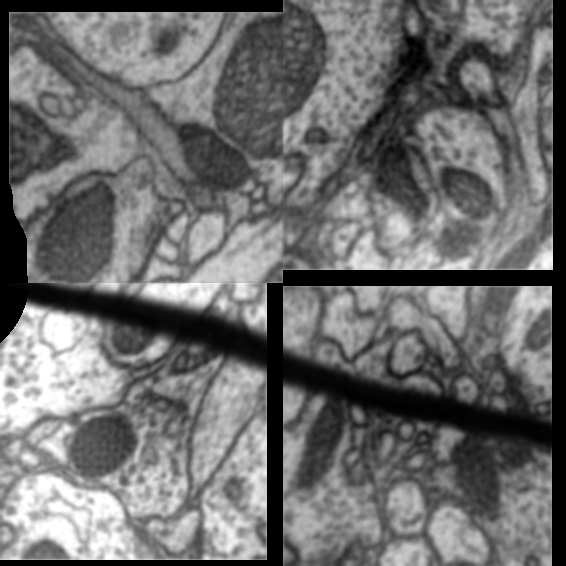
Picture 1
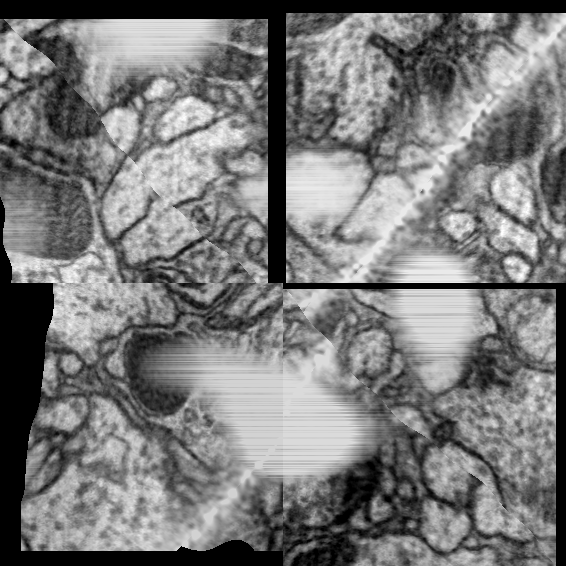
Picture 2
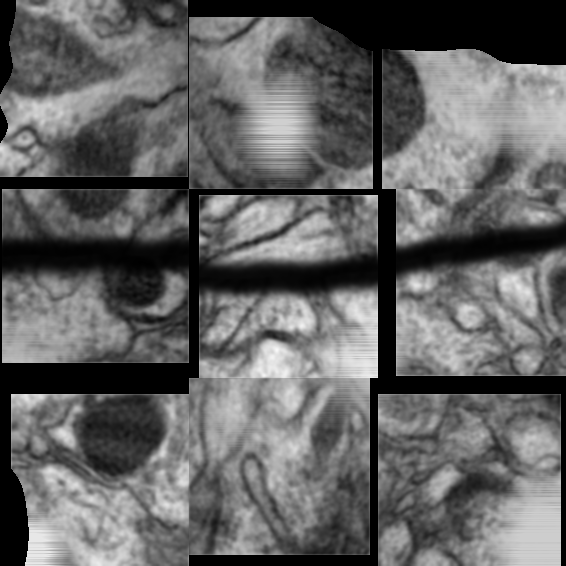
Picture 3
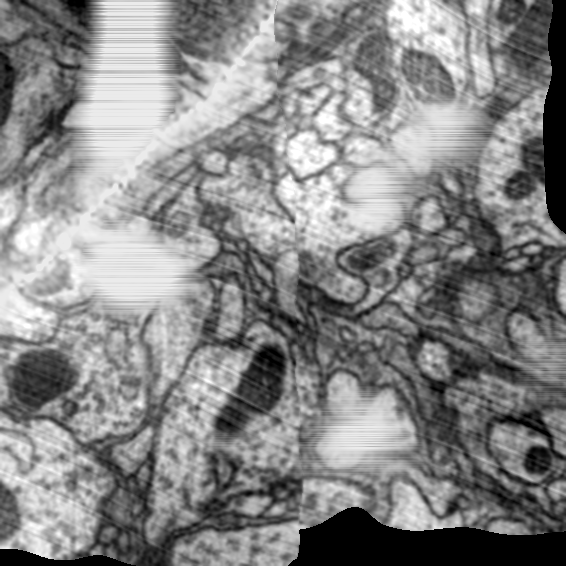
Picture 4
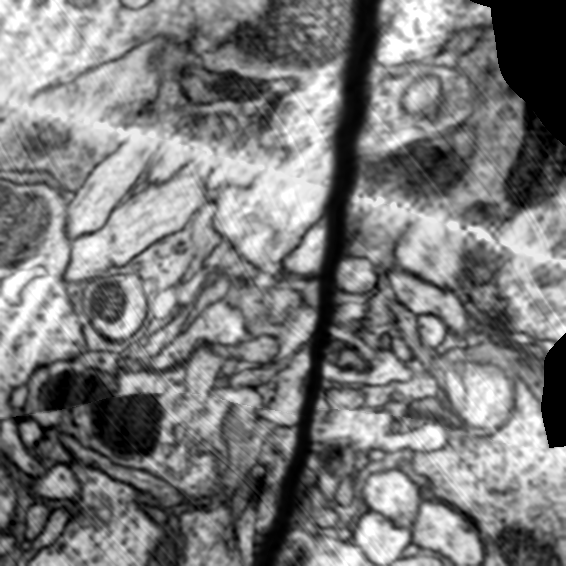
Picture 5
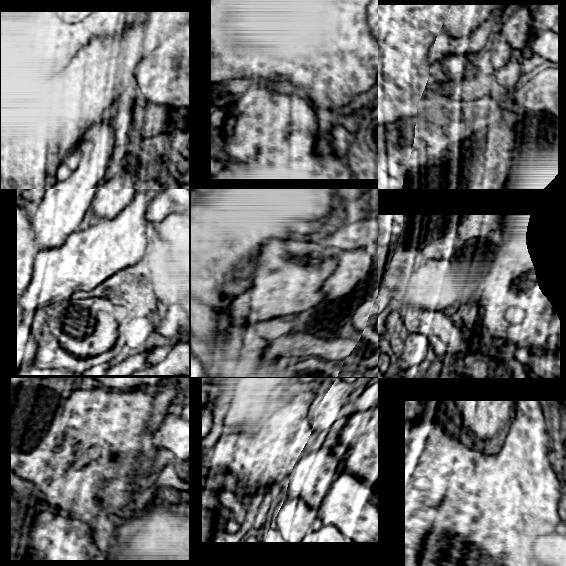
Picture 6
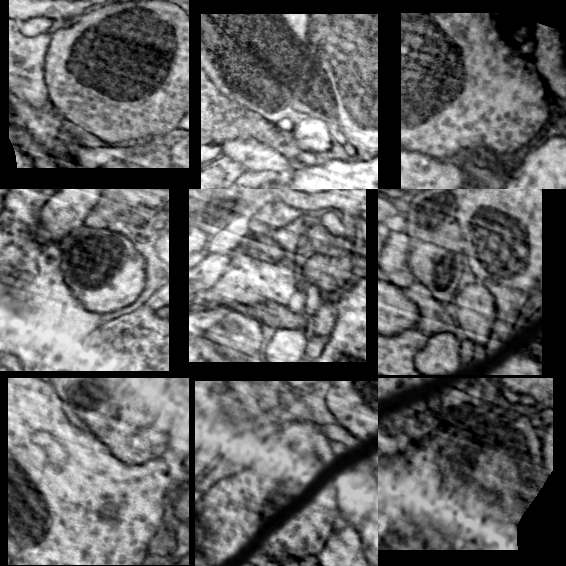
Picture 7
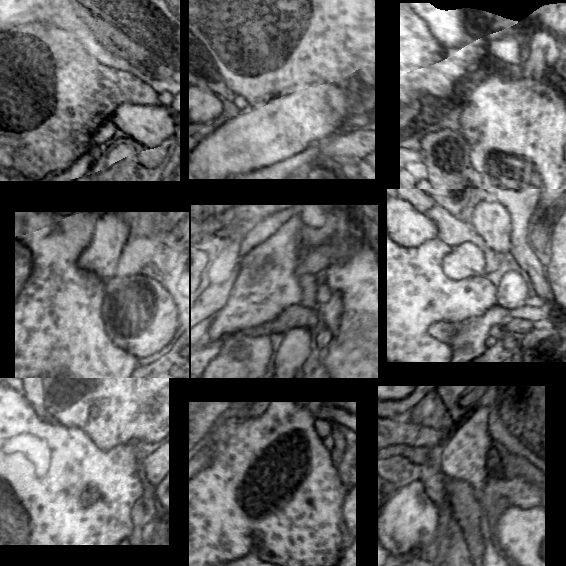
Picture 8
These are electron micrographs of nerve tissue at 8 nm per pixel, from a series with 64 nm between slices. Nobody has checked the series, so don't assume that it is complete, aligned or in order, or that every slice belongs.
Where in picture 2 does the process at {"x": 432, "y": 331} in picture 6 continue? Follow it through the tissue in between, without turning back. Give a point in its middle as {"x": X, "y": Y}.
{"x": 505, "y": 235}

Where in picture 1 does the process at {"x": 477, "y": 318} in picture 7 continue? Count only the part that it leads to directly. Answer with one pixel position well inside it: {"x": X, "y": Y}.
{"x": 449, "y": 297}

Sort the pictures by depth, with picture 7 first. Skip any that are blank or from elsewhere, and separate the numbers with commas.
7, 8, 4, 1, 3, 2, 5, 6

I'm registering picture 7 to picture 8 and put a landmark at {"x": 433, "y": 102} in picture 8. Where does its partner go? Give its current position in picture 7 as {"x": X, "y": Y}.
{"x": 490, "y": 168}

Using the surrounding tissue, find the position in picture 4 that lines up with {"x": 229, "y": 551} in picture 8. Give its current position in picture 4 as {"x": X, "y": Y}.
{"x": 195, "y": 494}

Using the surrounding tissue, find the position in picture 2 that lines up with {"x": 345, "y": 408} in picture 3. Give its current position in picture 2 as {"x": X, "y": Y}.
{"x": 341, "y": 315}

